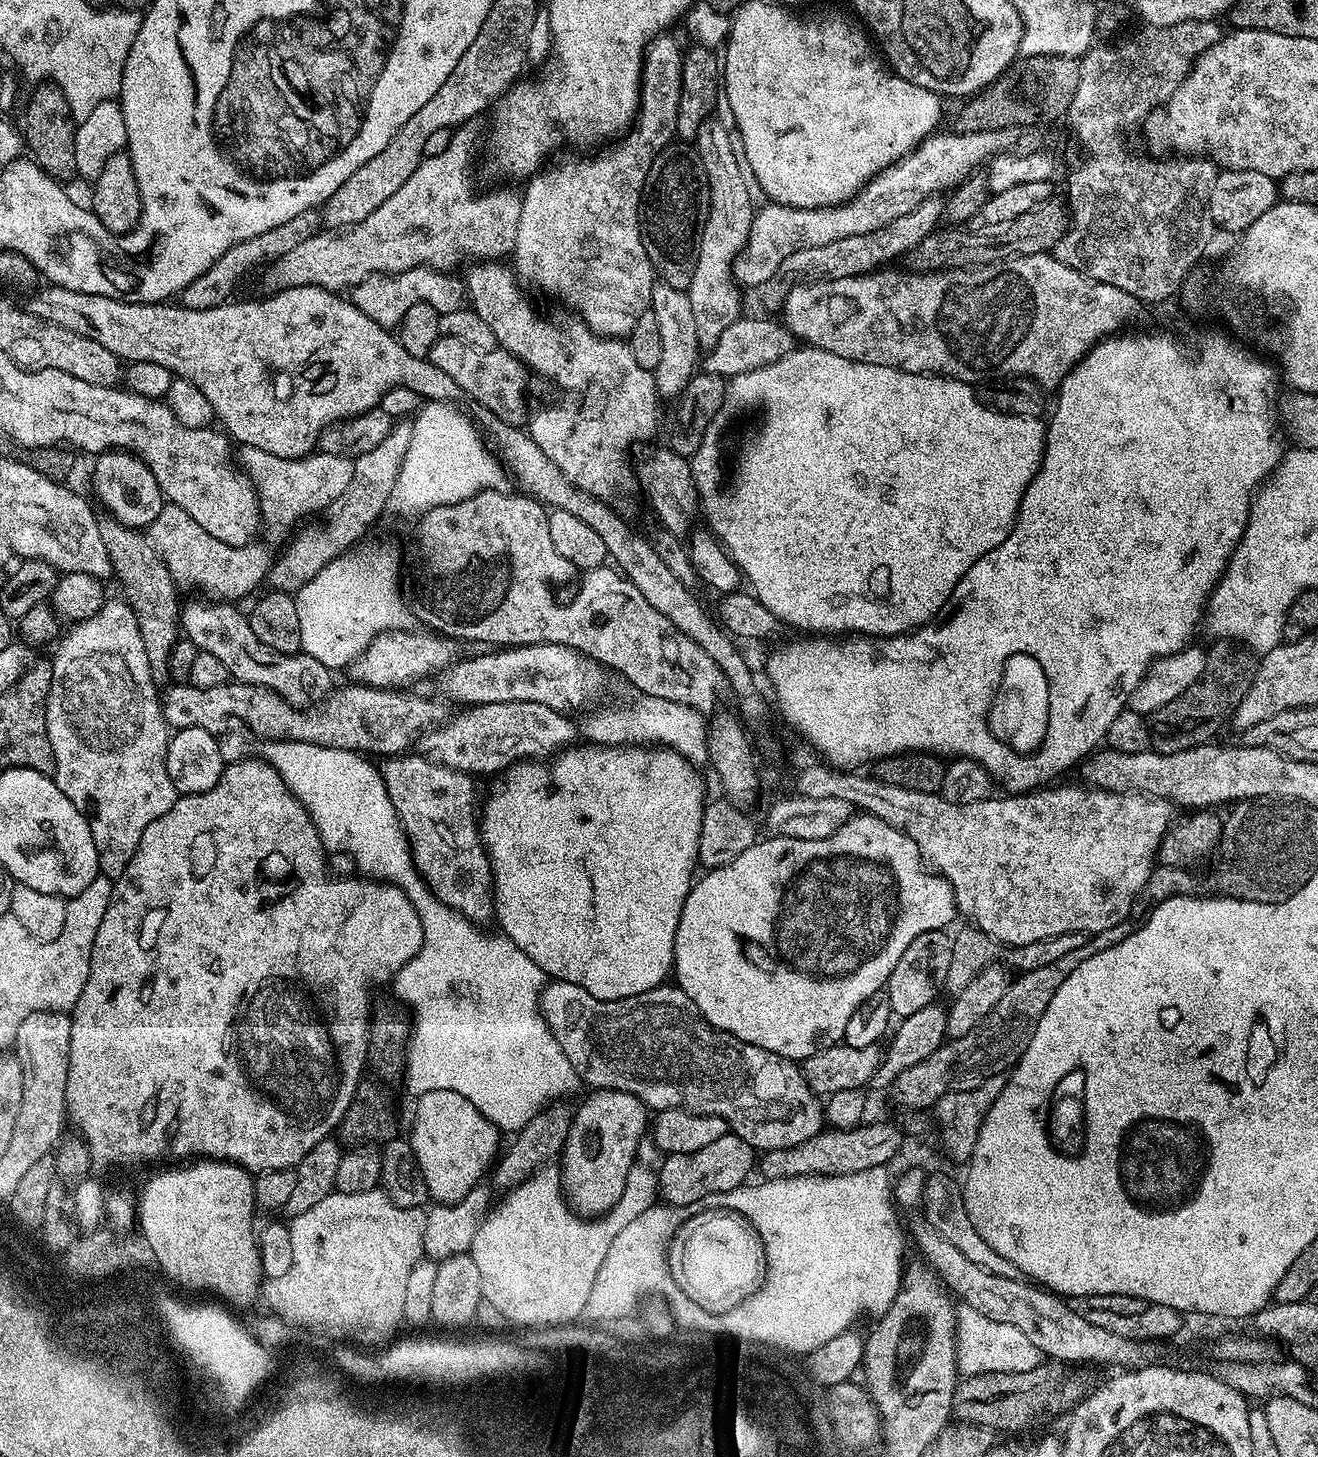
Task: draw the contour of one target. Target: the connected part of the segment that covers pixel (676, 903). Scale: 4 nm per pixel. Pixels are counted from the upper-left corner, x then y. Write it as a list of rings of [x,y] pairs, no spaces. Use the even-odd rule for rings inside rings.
[[[591,742],[581,743],[579,746],[569,746],[562,752],[557,752],[547,762],[538,760],[526,760],[518,764],[514,764],[503,770],[501,779],[496,784],[496,790],[489,796],[488,801],[483,801],[482,811],[478,816],[480,825],[480,836],[484,840],[484,849],[488,851],[488,861],[492,867],[492,902],[494,905],[495,923],[500,923],[499,931],[507,936],[509,940],[514,942],[514,946],[518,946],[518,950],[522,950],[531,960],[534,961],[541,970],[544,971],[545,977],[552,980],[572,980],[578,986],[582,986],[582,990],[586,990],[590,994],[594,994],[594,998],[599,1000],[621,1000],[622,998],[630,998],[637,996],[643,992],[649,992],[655,988],[661,987],[665,983],[664,980],[669,979],[670,973],[674,968],[674,942],[676,941],[676,931],[678,930],[678,922],[682,914],[682,906],[686,906],[686,898],[690,894],[694,883],[694,875],[692,871],[698,868],[700,855],[698,854],[698,834],[702,834],[702,814],[704,813],[704,805],[706,797],[704,797],[704,784],[700,781],[697,769],[688,761],[687,756],[683,752],[675,750],[660,750],[664,752],[651,752],[648,746],[613,746],[610,744],[594,744]]]

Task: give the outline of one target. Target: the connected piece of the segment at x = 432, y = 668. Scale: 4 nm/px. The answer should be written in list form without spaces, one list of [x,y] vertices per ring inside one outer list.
[[[401,630],[399,632],[383,632],[382,635],[376,636],[371,640],[366,651],[361,656],[352,661],[348,665],[347,675],[352,675],[351,679],[357,684],[364,684],[367,688],[390,688],[393,690],[403,689],[404,684],[412,684],[415,680],[424,680],[435,677],[444,671],[453,663],[451,641],[445,640],[443,637],[419,630],[420,632],[412,632],[413,630]]]

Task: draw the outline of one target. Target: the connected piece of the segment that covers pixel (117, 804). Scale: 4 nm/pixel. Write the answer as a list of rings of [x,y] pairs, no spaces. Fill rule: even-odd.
[[[105,599],[96,615],[73,623],[69,628],[72,629],[69,632],[67,629],[55,645],[56,657],[50,663],[48,690],[43,699],[54,779],[62,794],[66,794],[66,798],[70,798],[88,819],[90,834],[98,850],[100,875],[115,882],[123,876],[146,826],[162,818],[178,798],[166,770],[170,729],[164,721],[157,685],[148,675],[142,634],[127,599]]]

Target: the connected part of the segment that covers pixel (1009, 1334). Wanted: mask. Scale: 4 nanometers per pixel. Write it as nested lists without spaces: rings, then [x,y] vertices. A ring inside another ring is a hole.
[[[963,1306],[956,1309],[956,1367],[964,1376],[977,1376],[987,1372],[1021,1372],[1034,1370],[1042,1362],[1038,1346],[1006,1322],[994,1322],[986,1314]]]

